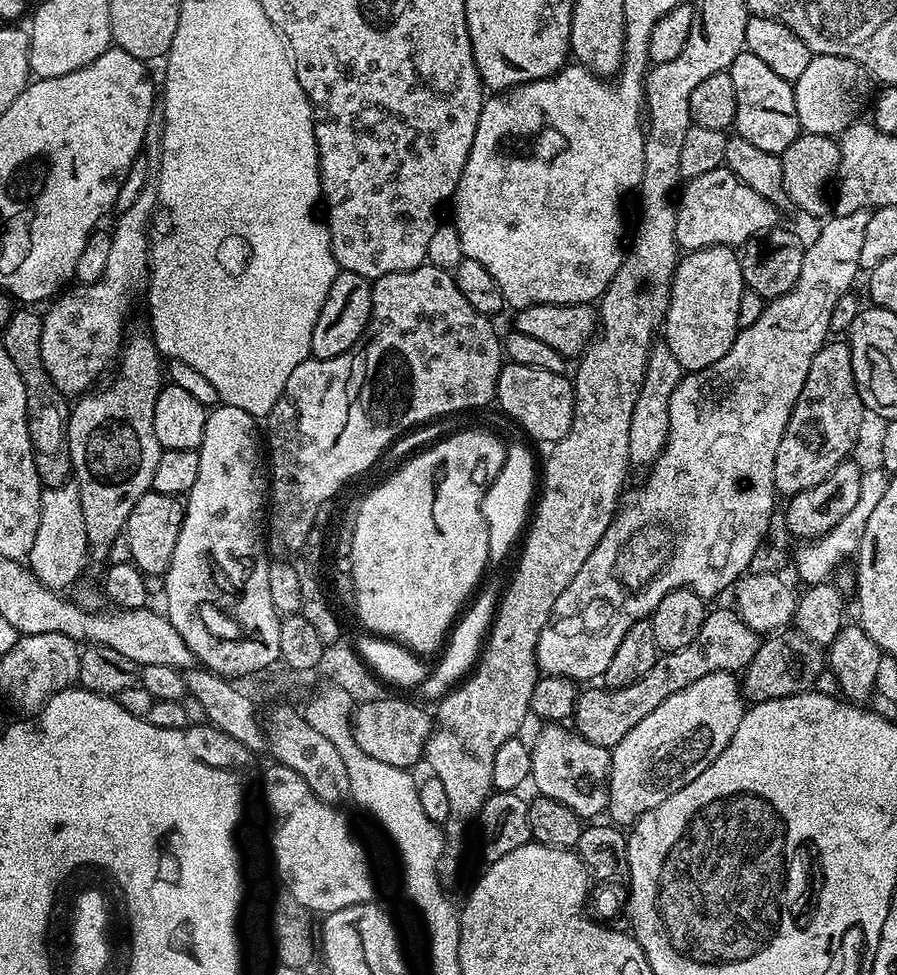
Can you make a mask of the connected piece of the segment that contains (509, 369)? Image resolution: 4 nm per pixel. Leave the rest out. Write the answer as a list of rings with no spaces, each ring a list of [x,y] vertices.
[[[505,363],[496,380],[495,403],[516,424],[521,424],[536,440],[545,440],[548,446],[566,438],[574,422],[576,390],[564,372],[538,370],[538,366]]]

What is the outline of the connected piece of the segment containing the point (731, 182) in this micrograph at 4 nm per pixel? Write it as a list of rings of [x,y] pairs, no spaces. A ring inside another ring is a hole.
[[[726,167],[715,168],[706,174],[698,174],[698,178],[687,181],[679,189],[676,206],[676,243],[681,249],[695,250],[708,248],[710,245],[726,244],[729,246],[743,246],[745,242],[759,237],[781,223],[777,205],[771,204],[762,194],[750,190],[746,182],[742,182]]]

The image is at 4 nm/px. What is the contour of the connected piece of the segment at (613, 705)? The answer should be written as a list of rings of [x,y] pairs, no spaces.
[[[731,607],[720,608],[717,612],[709,611],[698,634],[694,634],[694,642],[690,642],[690,646],[657,655],[654,666],[650,666],[650,670],[646,670],[646,674],[630,686],[597,686],[589,692],[581,691],[576,697],[574,731],[586,742],[610,750],[615,744],[622,742],[622,738],[626,738],[626,734],[630,734],[630,730],[634,730],[634,726],[638,726],[638,722],[642,722],[642,718],[650,714],[650,710],[662,706],[662,702],[670,698],[670,694],[686,690],[690,682],[698,682],[698,678],[706,678],[706,674],[715,672],[743,673],[754,654],[758,654],[761,643],[761,633],[746,626],[746,622],[742,622]]]

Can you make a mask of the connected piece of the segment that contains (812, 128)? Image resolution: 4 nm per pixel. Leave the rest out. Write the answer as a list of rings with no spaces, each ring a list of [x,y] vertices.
[[[813,55],[805,73],[793,83],[795,110],[801,131],[830,137],[844,132],[857,119],[856,96],[868,80],[870,78],[865,69],[852,59],[840,55]]]

